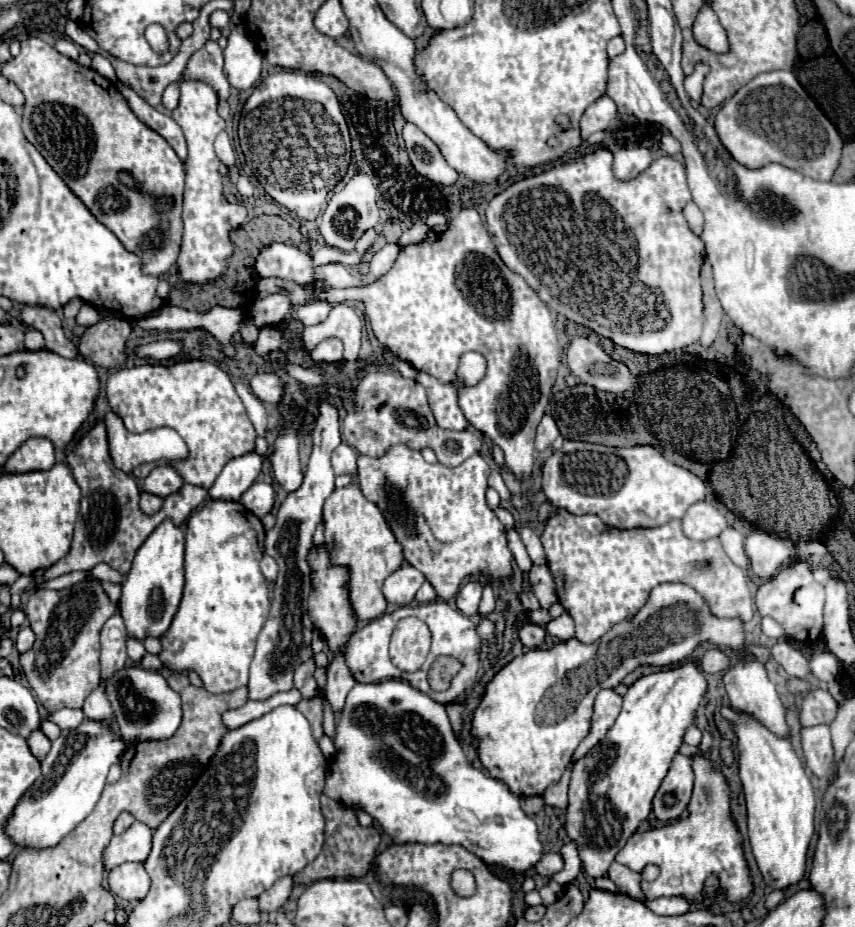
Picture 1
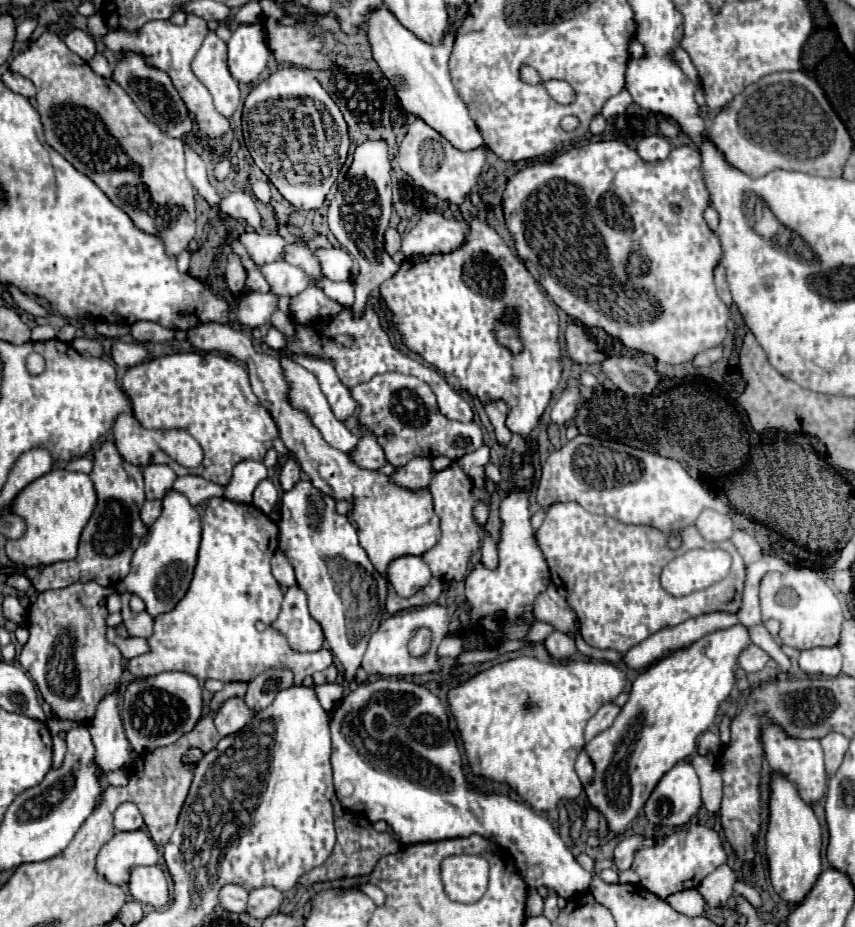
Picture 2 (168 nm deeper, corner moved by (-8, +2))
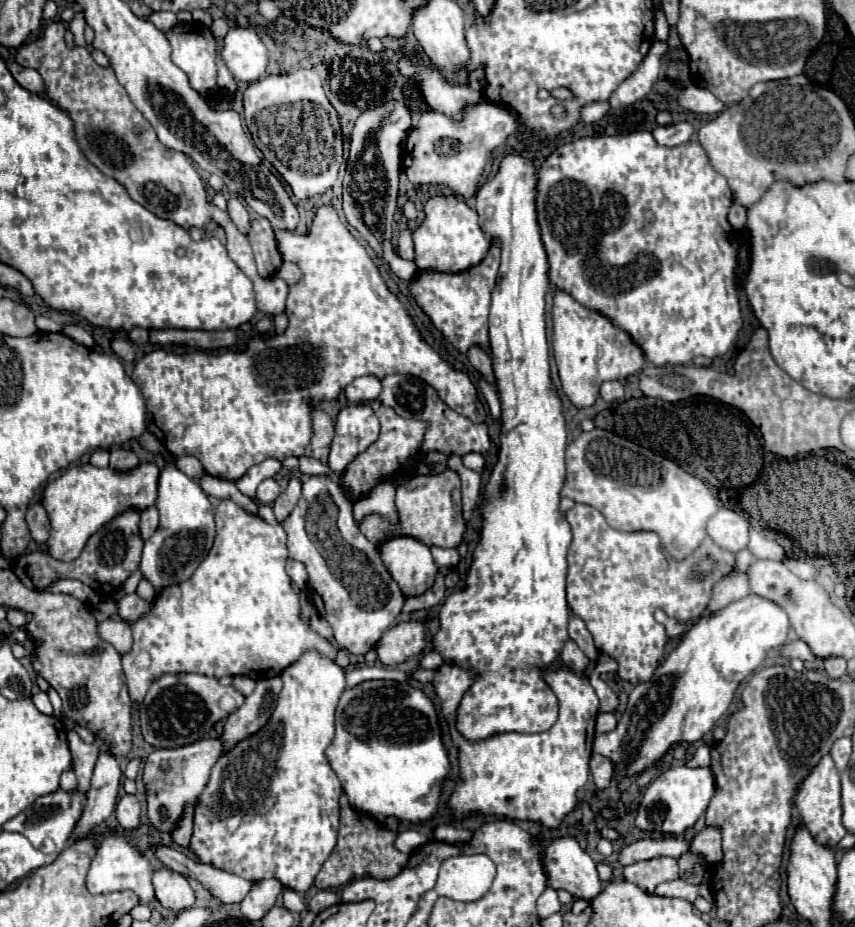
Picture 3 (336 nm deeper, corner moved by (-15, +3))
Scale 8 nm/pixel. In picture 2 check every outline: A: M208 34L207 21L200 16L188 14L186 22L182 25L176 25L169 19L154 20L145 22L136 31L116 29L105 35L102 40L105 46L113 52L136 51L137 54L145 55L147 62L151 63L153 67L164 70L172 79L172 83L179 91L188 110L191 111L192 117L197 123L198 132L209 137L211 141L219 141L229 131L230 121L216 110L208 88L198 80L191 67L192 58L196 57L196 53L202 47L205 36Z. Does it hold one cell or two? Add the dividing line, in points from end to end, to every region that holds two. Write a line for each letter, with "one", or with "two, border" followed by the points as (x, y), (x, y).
A: one

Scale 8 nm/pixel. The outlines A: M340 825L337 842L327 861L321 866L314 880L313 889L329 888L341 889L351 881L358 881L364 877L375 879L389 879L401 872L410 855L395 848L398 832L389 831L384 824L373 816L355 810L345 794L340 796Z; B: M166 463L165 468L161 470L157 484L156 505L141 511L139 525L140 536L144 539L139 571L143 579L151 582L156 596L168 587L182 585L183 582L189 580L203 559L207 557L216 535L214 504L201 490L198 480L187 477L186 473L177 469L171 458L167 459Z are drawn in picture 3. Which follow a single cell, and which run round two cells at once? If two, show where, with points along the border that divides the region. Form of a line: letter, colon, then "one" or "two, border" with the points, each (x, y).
A: one
B: two, border (156, 505), (159, 514), (158, 526), (144, 540)

